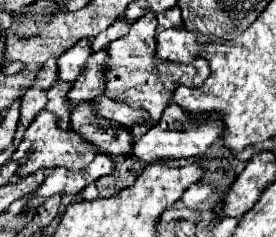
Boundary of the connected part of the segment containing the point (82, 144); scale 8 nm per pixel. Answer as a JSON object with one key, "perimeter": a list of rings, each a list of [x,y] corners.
{"perimeter":[[[46,109],[40,111],[38,117],[30,123],[30,127],[24,133],[24,143],[22,145],[26,147],[24,151],[28,153],[28,159],[16,171],[16,175],[20,175],[20,177],[32,175],[32,173],[36,173],[40,169],[54,169],[54,167],[80,171],[96,157],[96,149],[90,143],[86,143],[78,133],[74,133],[70,129],[66,129],[66,131],[58,129],[54,113],[50,113]]]}

